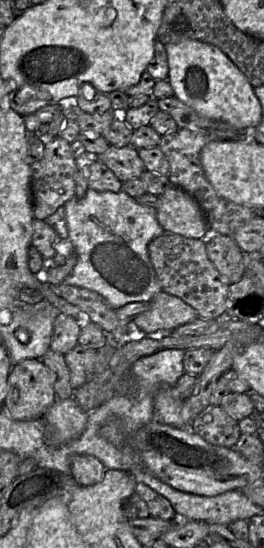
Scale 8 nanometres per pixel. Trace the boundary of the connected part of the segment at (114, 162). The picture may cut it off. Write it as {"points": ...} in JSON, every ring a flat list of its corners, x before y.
{"points":[[110,145,103,154,99,155,99,161,105,164,122,183,140,178,145,171,138,149,133,146]]}

